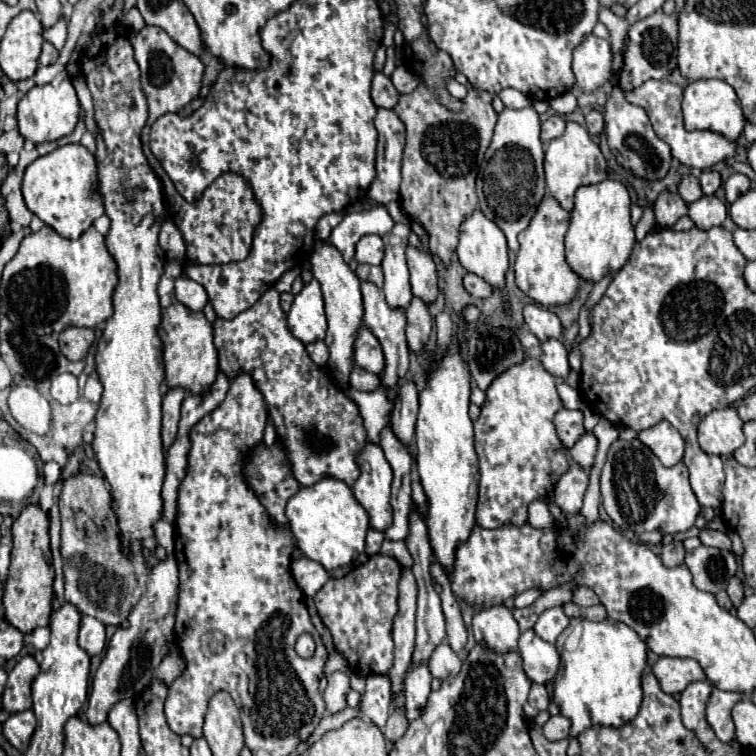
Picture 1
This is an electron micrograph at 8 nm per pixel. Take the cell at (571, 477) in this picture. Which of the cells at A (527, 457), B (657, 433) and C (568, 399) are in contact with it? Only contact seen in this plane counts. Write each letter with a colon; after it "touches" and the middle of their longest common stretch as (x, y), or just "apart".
A: touches (561, 475)
B: apart
C: apart

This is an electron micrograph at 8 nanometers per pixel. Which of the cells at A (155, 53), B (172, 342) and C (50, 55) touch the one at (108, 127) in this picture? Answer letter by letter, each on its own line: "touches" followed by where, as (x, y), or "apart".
A: touches (143, 94)
B: touches (162, 349)
C: apart

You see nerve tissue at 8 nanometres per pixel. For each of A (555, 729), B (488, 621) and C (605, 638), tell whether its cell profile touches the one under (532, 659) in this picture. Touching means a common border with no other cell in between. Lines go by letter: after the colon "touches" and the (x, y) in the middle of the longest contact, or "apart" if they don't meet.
A: apart
B: touches (517, 641)
C: touches (559, 662)

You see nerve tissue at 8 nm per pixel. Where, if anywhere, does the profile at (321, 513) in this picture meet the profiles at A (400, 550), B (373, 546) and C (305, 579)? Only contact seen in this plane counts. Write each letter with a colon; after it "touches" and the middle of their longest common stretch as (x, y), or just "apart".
A: apart
B: touches (365, 539)
C: touches (316, 562)

